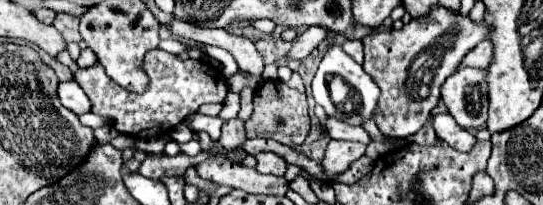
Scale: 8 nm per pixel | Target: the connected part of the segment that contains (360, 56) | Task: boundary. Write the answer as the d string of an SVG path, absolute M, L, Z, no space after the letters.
M347 40L343 45L343 50L352 57L352 59L363 64L364 62L364 49L363 44L360 40Z

